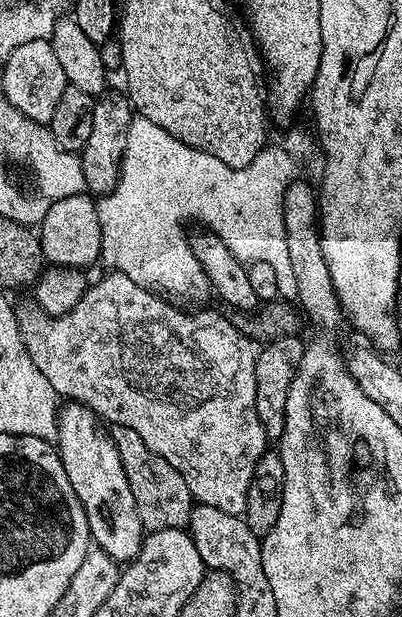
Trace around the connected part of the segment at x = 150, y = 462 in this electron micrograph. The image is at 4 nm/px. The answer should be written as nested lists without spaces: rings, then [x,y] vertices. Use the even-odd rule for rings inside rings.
[[[112,426],[110,433],[122,460],[122,472],[126,472],[126,484],[130,484],[130,493],[134,495],[140,525],[148,532],[166,528],[185,529],[192,515],[194,499],[186,480],[182,480],[182,472],[170,468],[162,456],[146,448],[146,444],[142,444],[142,436],[138,436],[134,428]]]

